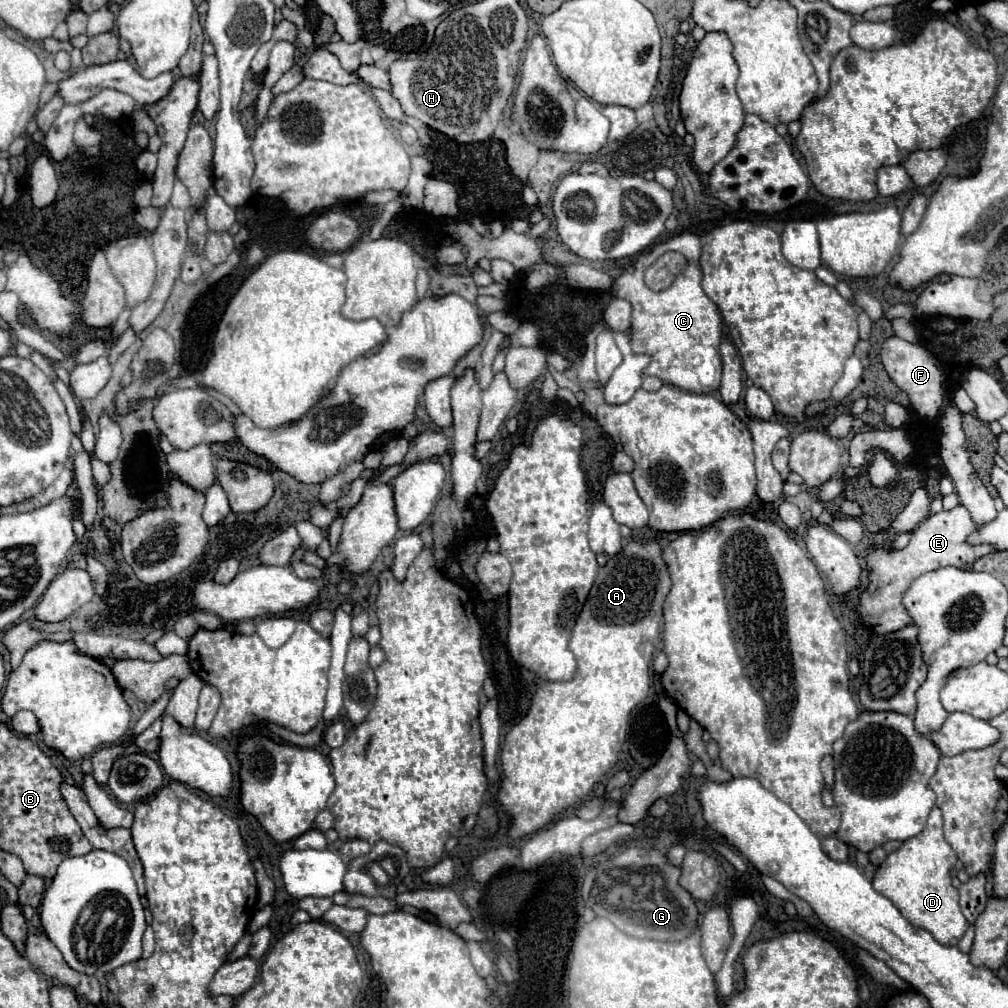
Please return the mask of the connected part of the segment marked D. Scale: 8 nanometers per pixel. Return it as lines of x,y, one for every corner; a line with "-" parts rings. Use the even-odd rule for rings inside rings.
933,808
923,832
905,840
901,848
891,852
879,866
873,876
873,888
889,898
913,926
931,932
941,944
955,946
967,930
967,920
959,908
959,894
951,884
951,868
955,862
957,856
943,838
941,810

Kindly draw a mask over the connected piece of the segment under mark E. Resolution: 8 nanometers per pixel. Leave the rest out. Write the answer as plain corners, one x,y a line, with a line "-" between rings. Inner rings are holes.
957,504
955,508
931,514
925,522
921,522
919,528
913,530
911,540
903,550
891,552
883,548
873,548
873,552
867,556
867,564
871,568
871,574
869,574
871,584
861,594
861,602
857,606
863,618
863,624
873,626
877,634
895,632
909,626
913,620
911,616
907,616
907,610
903,608
901,600
907,588
913,584
913,580
941,566
955,566
955,568
971,570
975,560
997,552
997,548
991,548
991,544
971,544
967,540
967,536
971,536
971,532
977,532
977,528
979,526
971,520
971,514
967,512
967,508

